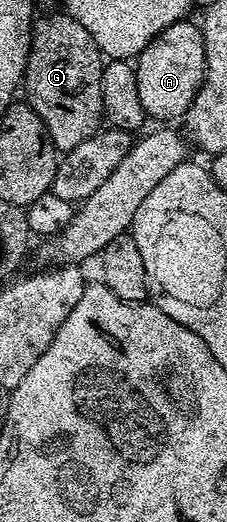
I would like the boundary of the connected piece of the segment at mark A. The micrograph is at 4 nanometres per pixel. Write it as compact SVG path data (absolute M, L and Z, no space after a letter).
M187 18L177 20L172 26L165 28L156 38L152 38L152 42L148 42L146 49L136 58L136 86L140 86L140 102L144 102L144 110L147 117L158 120L160 122L170 122L166 120L174 120L185 117L186 112L192 106L192 102L196 98L196 94L200 90L200 86L206 77L206 51L204 50L204 38L202 37L202 29L197 23L192 22L193 19Z

